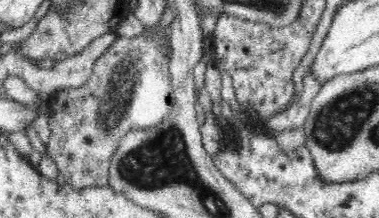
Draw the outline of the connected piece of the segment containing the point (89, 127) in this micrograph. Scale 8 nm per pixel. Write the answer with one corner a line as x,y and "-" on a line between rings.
144,34
133,38
118,36
95,61
90,79
82,87
62,88
48,100
51,110
48,117
51,136
47,149
62,176
61,182
70,184
76,189
108,185
111,159
122,139
130,131
146,130
162,123
170,113
173,103
172,93
169,59
162,38
160,36
144,38

